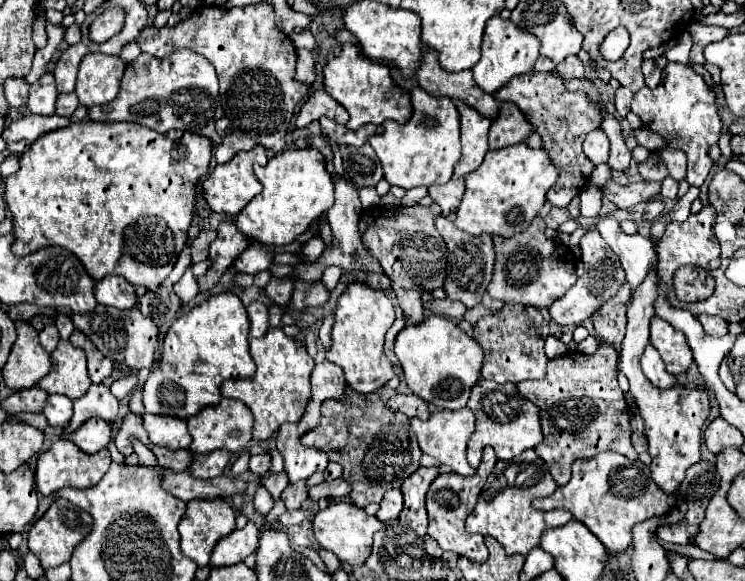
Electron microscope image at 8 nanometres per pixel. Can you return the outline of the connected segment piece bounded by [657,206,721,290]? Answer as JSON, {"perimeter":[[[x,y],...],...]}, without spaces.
{"perimeter":[[[703,206],[701,212],[691,214],[685,222],[671,222],[665,228],[663,238],[657,244],[659,246],[657,250],[659,250],[659,274],[663,276],[663,284],[667,284],[667,290],[671,290],[671,278],[673,278],[673,272],[679,266],[695,264],[695,266],[707,268],[709,260],[719,256],[719,252],[721,252],[719,250],[719,242],[717,242],[717,238],[713,234],[715,218],[717,218],[717,212],[711,206]]]}

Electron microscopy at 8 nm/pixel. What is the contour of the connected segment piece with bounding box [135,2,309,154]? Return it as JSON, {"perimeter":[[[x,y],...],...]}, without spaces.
{"perimeter":[[[269,2],[235,6],[227,12],[217,6],[201,6],[201,10],[195,10],[187,20],[171,28],[163,26],[161,30],[153,30],[153,26],[145,26],[135,44],[141,52],[155,58],[165,58],[181,48],[205,56],[217,70],[219,96],[231,126],[247,132],[251,140],[275,154],[285,148],[285,134],[295,106],[309,92],[309,86],[293,80],[295,46],[287,34],[277,30],[275,10]]]}

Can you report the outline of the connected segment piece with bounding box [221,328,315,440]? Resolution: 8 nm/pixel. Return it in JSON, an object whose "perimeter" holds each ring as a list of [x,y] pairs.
{"perimeter":[[[271,328],[263,338],[249,338],[251,356],[257,364],[257,372],[253,378],[247,380],[227,380],[221,384],[221,394],[225,398],[235,398],[247,404],[247,408],[255,416],[253,438],[255,440],[269,440],[281,424],[285,422],[299,422],[309,406],[311,400],[311,372],[313,372],[313,358],[307,354],[307,348],[283,334],[281,328]]]}

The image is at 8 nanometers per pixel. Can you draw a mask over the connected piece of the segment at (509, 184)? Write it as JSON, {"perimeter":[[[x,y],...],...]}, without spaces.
{"perimeter":[[[515,144],[515,146],[501,148],[501,150],[489,150],[485,154],[483,164],[477,170],[473,170],[465,176],[467,190],[465,190],[465,196],[459,204],[455,226],[463,232],[469,232],[469,234],[487,232],[491,236],[499,234],[499,236],[505,236],[505,238],[513,236],[517,232],[523,232],[523,230],[527,230],[531,220],[539,214],[539,210],[545,202],[545,194],[555,184],[557,176],[559,176],[559,172],[553,166],[553,162],[551,162],[551,158],[547,156],[545,150],[533,150],[527,144]]]}

